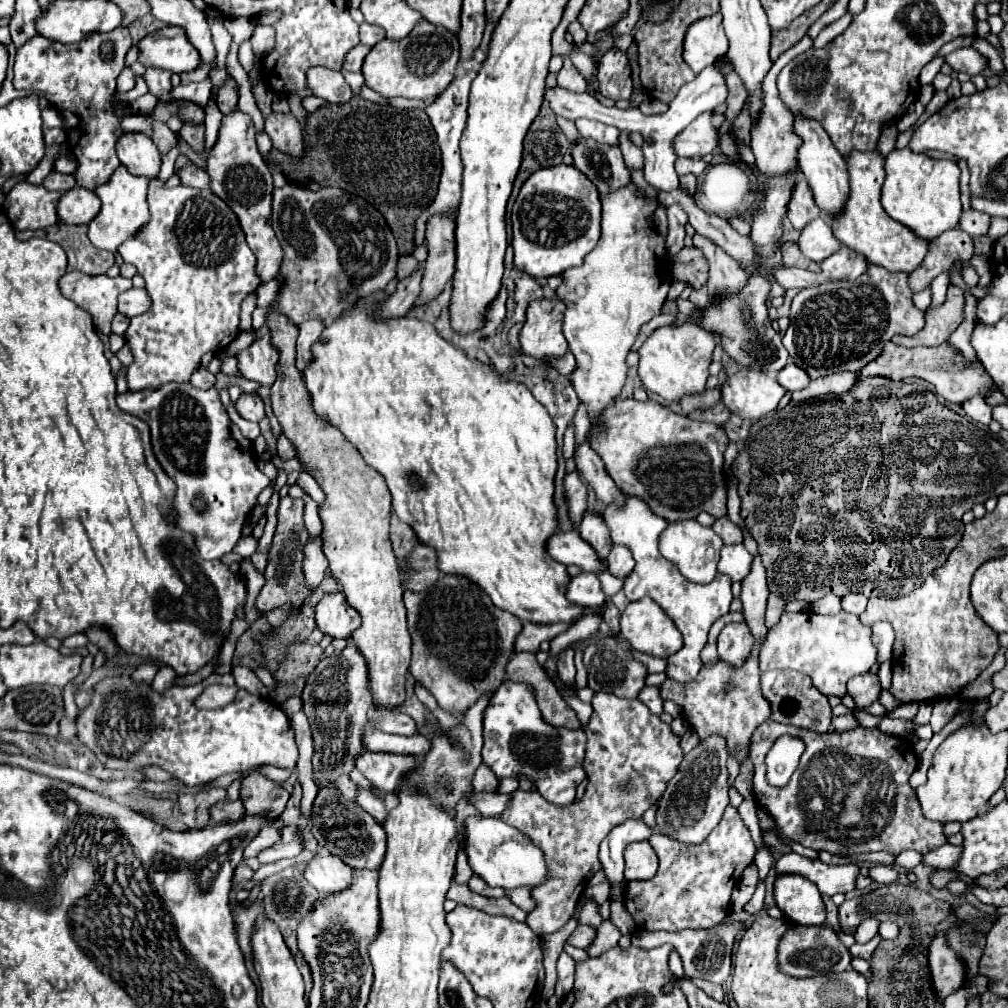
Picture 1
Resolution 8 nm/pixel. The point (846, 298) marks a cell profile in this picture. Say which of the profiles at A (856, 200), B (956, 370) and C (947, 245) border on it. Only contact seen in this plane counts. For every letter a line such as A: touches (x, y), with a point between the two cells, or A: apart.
A: touches (887, 269)
B: touches (875, 357)
C: touches (909, 285)

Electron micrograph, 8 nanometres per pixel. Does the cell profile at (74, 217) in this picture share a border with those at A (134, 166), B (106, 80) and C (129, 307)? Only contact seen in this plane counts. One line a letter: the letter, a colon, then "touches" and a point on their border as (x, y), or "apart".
A: apart
B: touches (86, 188)
C: apart

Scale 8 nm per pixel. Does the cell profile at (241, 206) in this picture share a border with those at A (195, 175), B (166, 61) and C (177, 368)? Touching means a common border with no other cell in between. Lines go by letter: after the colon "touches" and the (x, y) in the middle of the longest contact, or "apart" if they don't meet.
A: touches (209, 177)
B: apart
C: touches (241, 230)

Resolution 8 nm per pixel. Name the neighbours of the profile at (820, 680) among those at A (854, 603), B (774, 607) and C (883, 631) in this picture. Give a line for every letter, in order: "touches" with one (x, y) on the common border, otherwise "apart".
A: touches (850, 612)
B: touches (777, 622)
C: touches (873, 643)

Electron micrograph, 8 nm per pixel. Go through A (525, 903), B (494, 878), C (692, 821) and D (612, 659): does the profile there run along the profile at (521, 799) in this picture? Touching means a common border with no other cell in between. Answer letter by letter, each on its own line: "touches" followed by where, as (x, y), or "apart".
A: touches (535, 901)
B: touches (533, 844)
C: touches (671, 777)
D: touches (615, 694)

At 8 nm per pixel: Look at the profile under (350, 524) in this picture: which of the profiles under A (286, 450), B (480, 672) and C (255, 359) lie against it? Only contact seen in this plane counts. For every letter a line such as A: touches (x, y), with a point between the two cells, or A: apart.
A: touches (291, 442)
B: touches (407, 628)
C: touches (277, 359)

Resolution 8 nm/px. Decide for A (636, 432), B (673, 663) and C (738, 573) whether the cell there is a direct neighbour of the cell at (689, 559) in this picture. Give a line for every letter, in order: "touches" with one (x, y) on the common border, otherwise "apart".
A: touches (682, 520)
B: touches (677, 565)
C: touches (718, 558)

